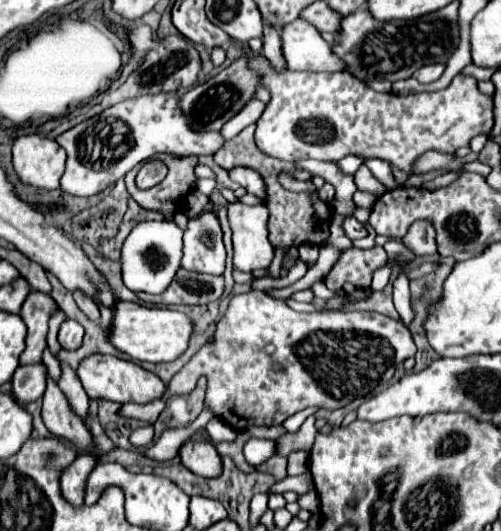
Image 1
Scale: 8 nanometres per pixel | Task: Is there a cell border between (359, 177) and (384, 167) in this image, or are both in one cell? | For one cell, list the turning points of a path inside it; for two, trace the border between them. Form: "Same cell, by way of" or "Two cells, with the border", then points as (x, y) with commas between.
Two cells, with the border (365, 163), (365, 165), (370, 169), (370, 172), (372, 172), (372, 174), (380, 182), (382, 182), (382, 184), (386, 188), (388, 188), (388, 190)

